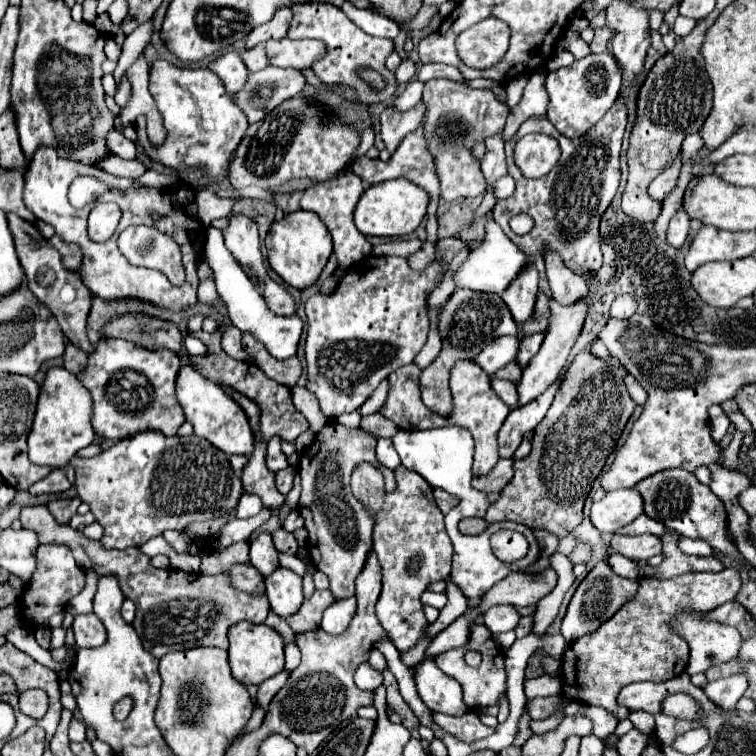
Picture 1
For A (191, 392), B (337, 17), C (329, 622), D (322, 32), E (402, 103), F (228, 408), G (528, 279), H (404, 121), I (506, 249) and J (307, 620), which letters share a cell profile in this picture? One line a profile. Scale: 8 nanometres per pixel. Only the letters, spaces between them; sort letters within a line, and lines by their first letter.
A F
B D
C
E
G
H
I
J

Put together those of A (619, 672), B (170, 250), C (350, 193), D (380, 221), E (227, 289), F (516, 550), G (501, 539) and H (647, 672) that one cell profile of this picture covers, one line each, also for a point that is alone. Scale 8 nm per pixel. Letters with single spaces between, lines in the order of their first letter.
A H
B
C
D
E
F G

